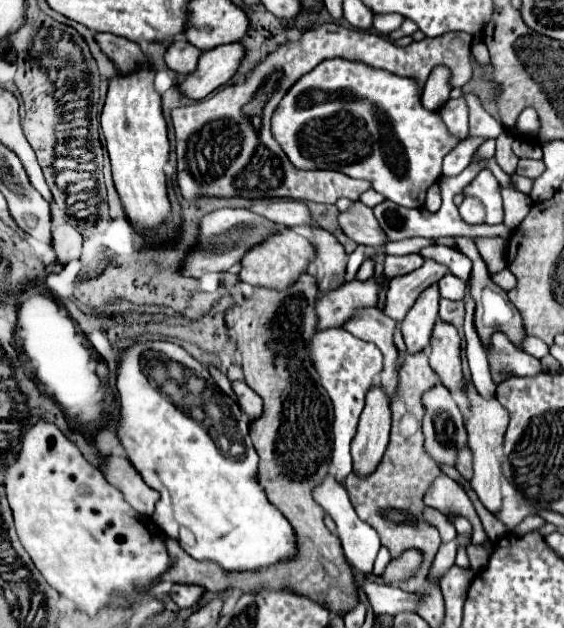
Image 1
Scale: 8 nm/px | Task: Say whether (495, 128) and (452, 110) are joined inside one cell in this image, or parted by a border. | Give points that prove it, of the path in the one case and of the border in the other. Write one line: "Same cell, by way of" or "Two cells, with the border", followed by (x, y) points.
Two cells, with the border (462, 99), (464, 99), (467, 102), (467, 105), (469, 106), (468, 138)

